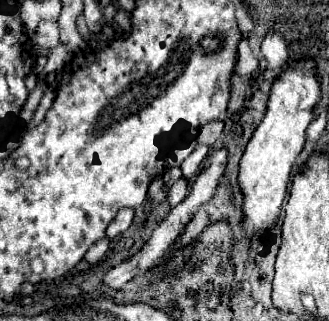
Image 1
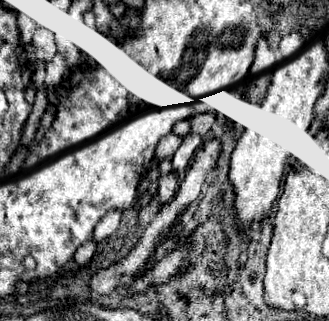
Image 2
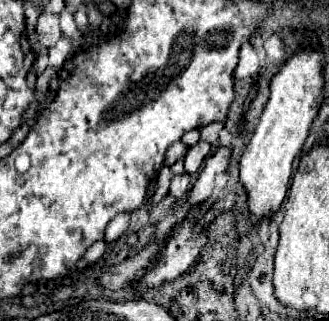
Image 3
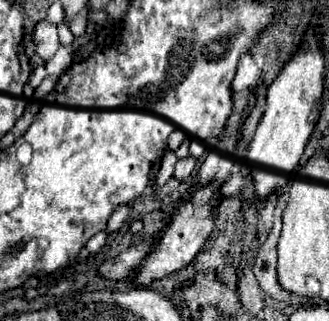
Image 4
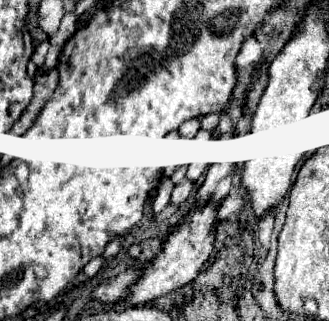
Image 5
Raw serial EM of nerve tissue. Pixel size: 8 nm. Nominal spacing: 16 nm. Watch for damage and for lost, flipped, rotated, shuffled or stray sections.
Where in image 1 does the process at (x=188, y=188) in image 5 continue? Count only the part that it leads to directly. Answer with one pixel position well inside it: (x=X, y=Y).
(x=179, y=191)

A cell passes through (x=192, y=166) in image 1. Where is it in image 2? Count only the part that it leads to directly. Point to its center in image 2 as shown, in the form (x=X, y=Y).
(x=182, y=159)

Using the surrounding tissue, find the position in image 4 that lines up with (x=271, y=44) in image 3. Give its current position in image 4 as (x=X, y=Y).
(x=269, y=50)

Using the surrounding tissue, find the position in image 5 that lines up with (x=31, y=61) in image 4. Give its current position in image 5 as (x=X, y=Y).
(x=34, y=37)

